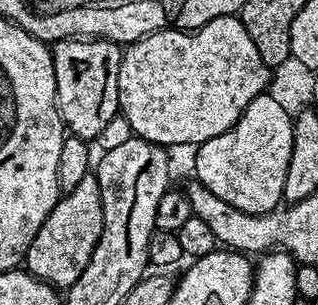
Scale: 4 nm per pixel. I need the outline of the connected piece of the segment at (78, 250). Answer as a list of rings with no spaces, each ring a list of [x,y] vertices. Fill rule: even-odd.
[[[90,172],[72,191],[60,197],[53,212],[45,216],[45,224],[37,228],[37,236],[33,236],[33,244],[29,244],[25,259],[27,273],[56,288],[71,286],[77,276],[85,272],[85,264],[89,264],[93,248],[97,248],[97,240],[101,240],[102,231],[101,184]]]

